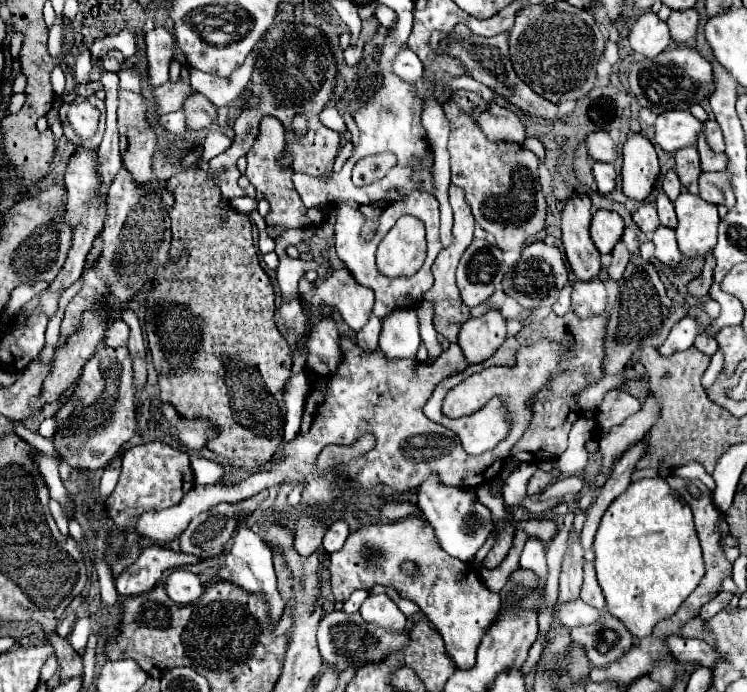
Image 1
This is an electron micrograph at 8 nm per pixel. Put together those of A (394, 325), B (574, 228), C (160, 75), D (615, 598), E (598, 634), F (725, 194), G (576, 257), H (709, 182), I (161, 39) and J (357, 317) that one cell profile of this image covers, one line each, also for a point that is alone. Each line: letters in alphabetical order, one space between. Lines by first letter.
A
B G
C I
D
E
F H
J

